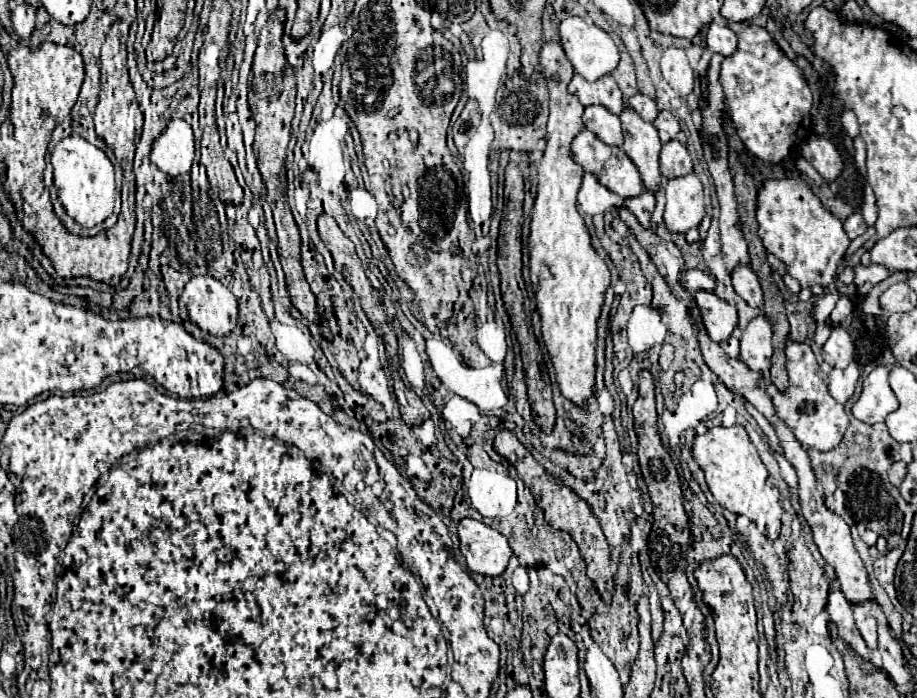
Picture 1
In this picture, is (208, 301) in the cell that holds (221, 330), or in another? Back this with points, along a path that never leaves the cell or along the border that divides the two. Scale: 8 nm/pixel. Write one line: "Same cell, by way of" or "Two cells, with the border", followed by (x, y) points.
Same cell, by way of (220, 314)

